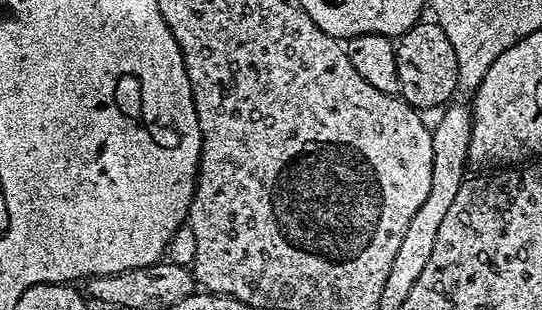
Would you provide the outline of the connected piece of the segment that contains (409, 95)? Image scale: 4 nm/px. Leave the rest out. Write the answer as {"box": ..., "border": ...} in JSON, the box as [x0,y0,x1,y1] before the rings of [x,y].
{"box":[395,20,459,111],"border":[[[436,20],[418,21],[406,33],[396,38],[395,48],[401,88],[399,96],[402,101],[418,111],[426,111],[425,109],[440,110],[454,100],[453,93],[458,92],[459,75],[459,67],[455,63],[455,47],[451,47],[451,39],[447,39],[443,27],[439,27]]]}

